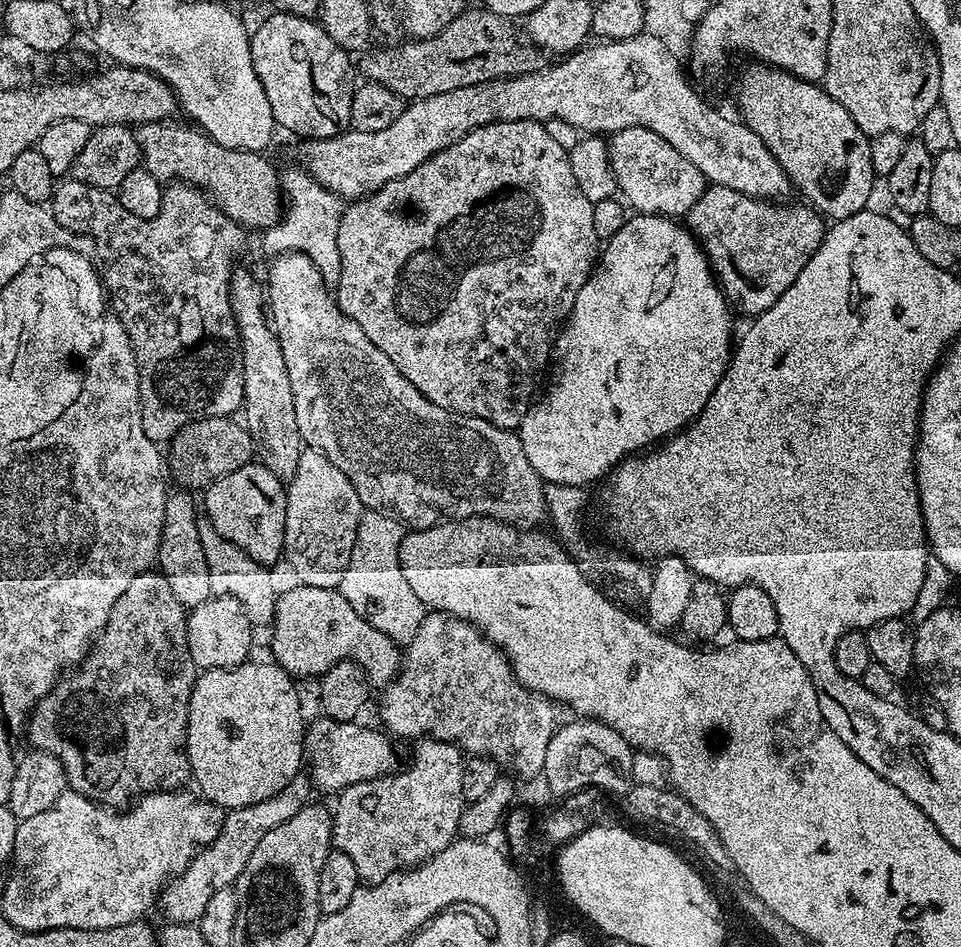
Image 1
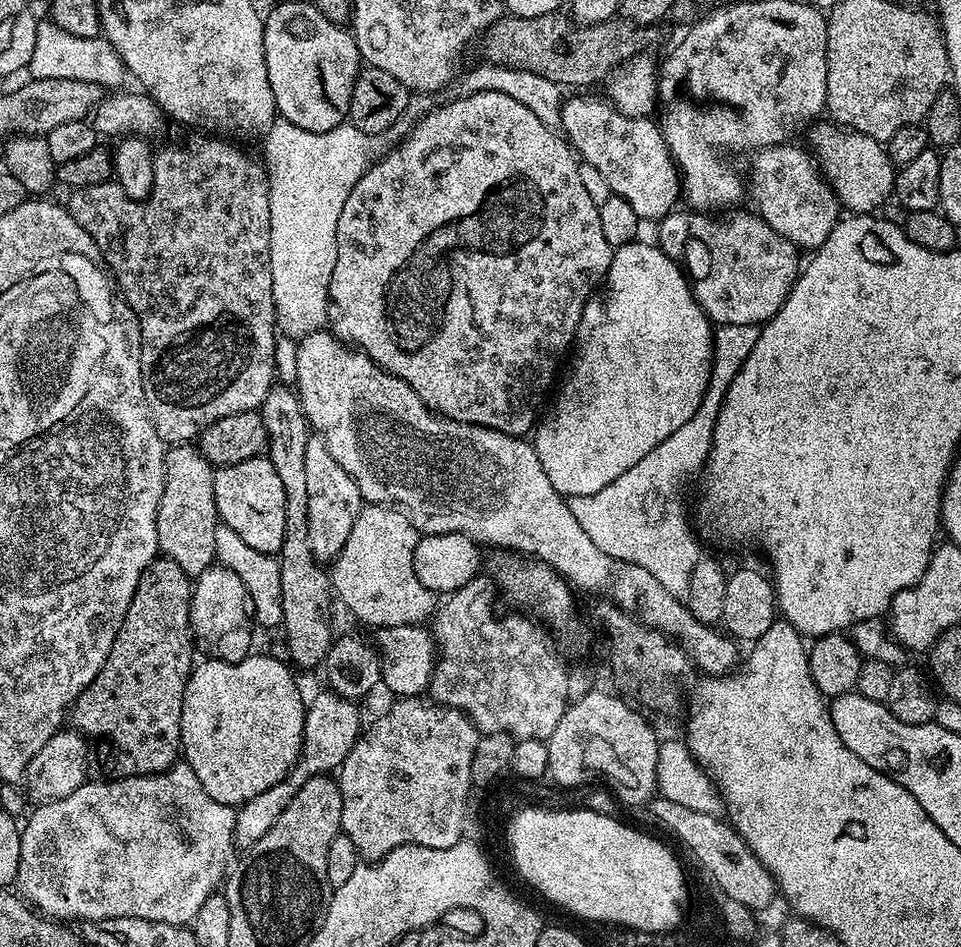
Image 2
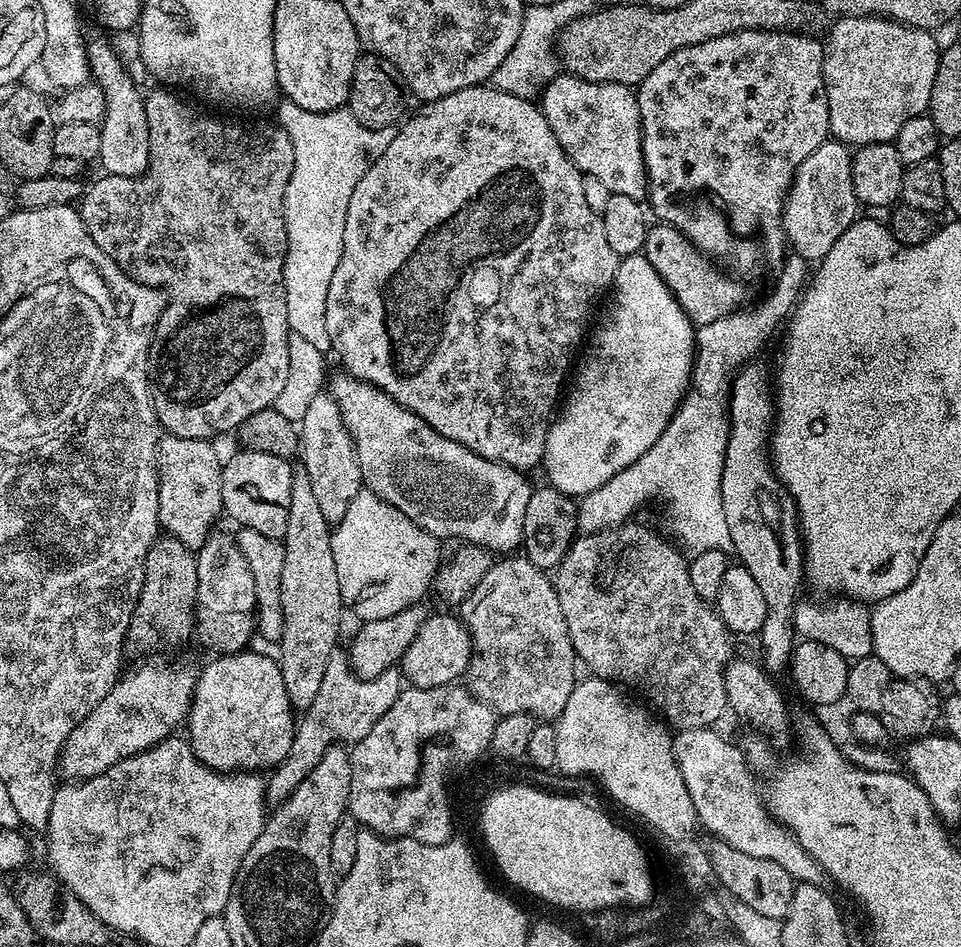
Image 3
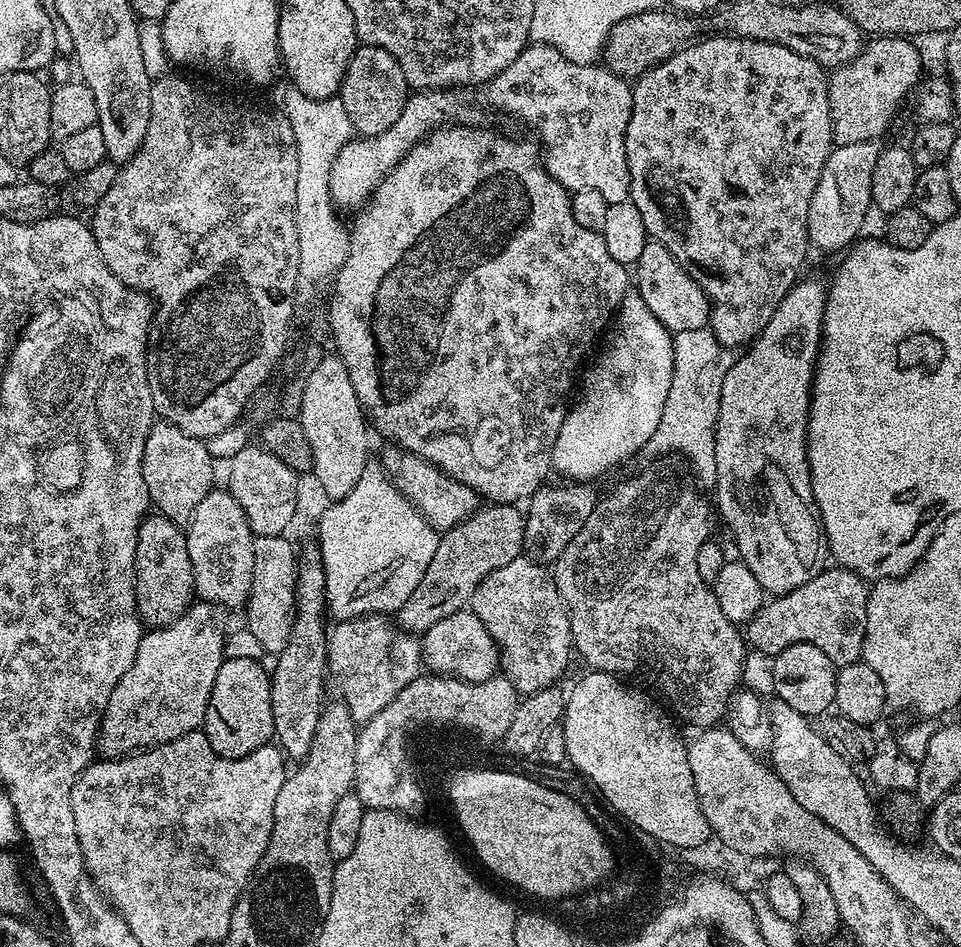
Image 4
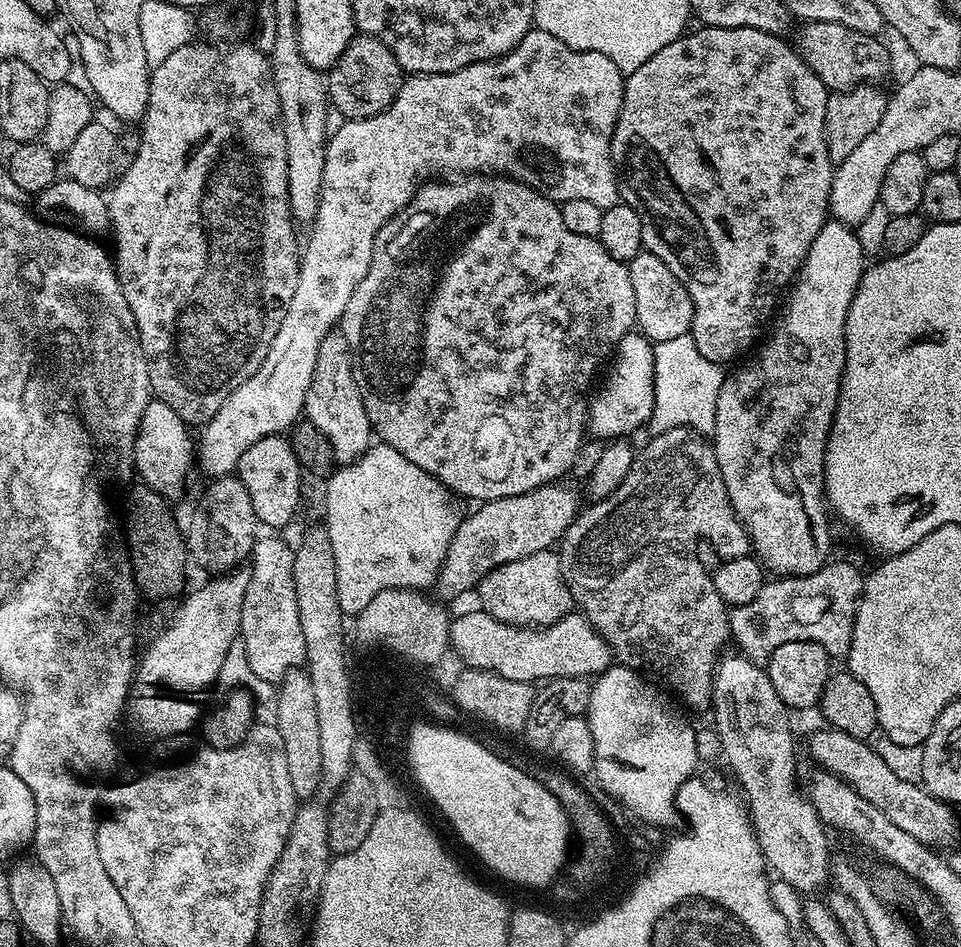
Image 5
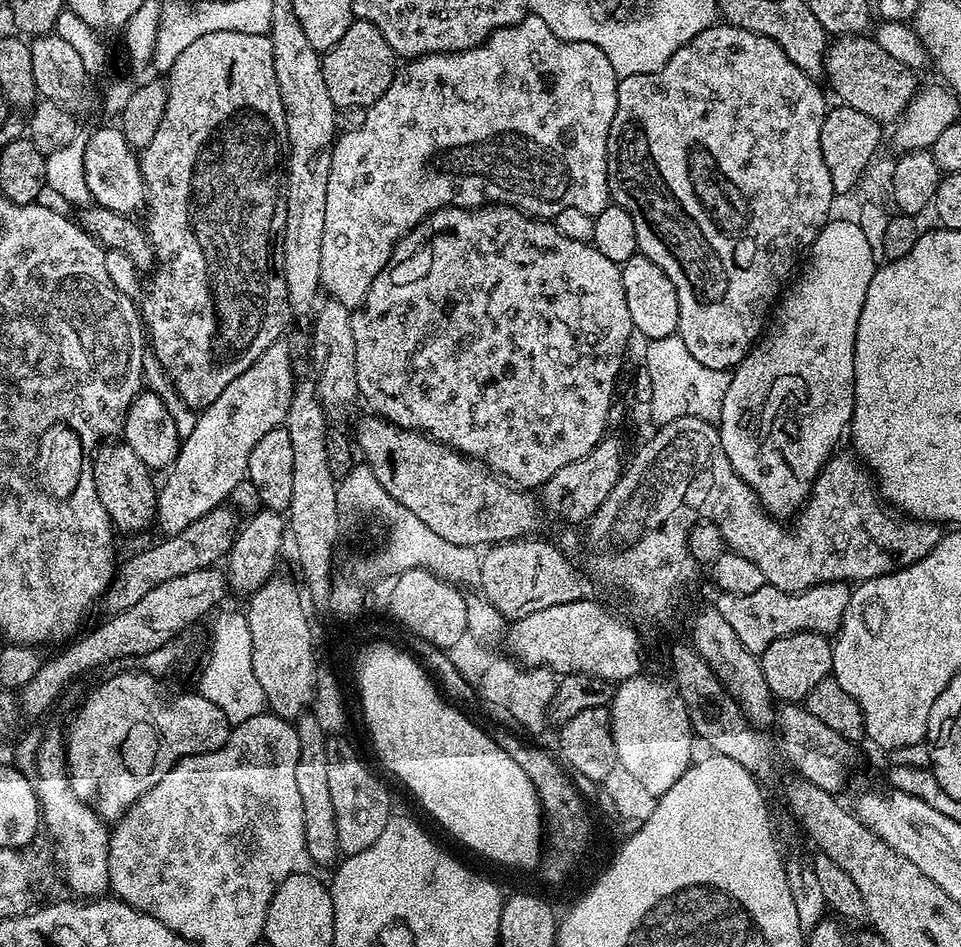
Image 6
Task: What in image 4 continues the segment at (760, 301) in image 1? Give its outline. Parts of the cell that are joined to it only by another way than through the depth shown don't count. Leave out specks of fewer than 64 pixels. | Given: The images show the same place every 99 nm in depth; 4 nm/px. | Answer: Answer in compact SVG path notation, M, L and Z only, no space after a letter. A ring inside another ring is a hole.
M649 239L648 244L642 246L642 254L634 266L634 288L642 302L646 302L650 314L654 314L654 318L658 318L658 322L662 322L669 332L675 334L682 330L709 327L710 305L702 286L698 286L698 282L694 282L694 278L682 270L674 254L670 254L670 250L656 240Z

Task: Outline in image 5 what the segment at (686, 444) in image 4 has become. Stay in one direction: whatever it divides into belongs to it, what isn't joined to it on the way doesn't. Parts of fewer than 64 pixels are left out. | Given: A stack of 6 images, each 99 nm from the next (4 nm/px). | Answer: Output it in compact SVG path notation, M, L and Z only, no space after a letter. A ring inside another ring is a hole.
M692 335L669 338L656 344L654 354L654 410L646 425L649 433L665 432L675 428L691 428L701 434L712 434L716 430L716 407L718 390L726 372L721 365L710 362L698 354Z

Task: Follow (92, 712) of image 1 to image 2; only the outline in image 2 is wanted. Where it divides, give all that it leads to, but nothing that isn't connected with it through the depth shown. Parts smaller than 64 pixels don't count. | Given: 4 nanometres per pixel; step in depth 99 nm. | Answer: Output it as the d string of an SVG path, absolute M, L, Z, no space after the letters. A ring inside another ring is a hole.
M157 558L140 575L126 618L94 682L70 709L70 724L85 737L108 740L115 775L149 776L181 759L180 723L186 682L194 667L190 606L193 581L178 562Z

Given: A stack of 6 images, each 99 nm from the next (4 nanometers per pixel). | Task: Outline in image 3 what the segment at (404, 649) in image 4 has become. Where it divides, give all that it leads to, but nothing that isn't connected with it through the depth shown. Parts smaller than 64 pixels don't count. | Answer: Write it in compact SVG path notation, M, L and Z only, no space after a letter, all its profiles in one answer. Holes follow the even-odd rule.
M337 650L330 654L330 662L326 662L326 674L322 678L322 686L314 702L303 709L296 726L296 737L292 739L290 754L275 768L271 769L266 780L266 800L269 805L283 804L290 794L322 762L322 754L328 748L340 746L354 746L370 730L374 730L374 722L394 706L398 694L402 690L402 673L399 667L387 668L378 678L363 680L352 673L347 655Z

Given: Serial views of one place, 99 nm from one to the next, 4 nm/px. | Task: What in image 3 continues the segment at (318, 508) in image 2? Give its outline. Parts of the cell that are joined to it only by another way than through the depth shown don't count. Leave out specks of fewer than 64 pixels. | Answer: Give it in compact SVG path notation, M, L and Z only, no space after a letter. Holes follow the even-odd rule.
M319 394L307 407L305 417L298 423L300 433L299 459L310 474L310 486L322 510L322 518L328 525L335 526L346 514L346 506L362 491L360 467L350 434L342 422L342 414L332 401L331 395Z

